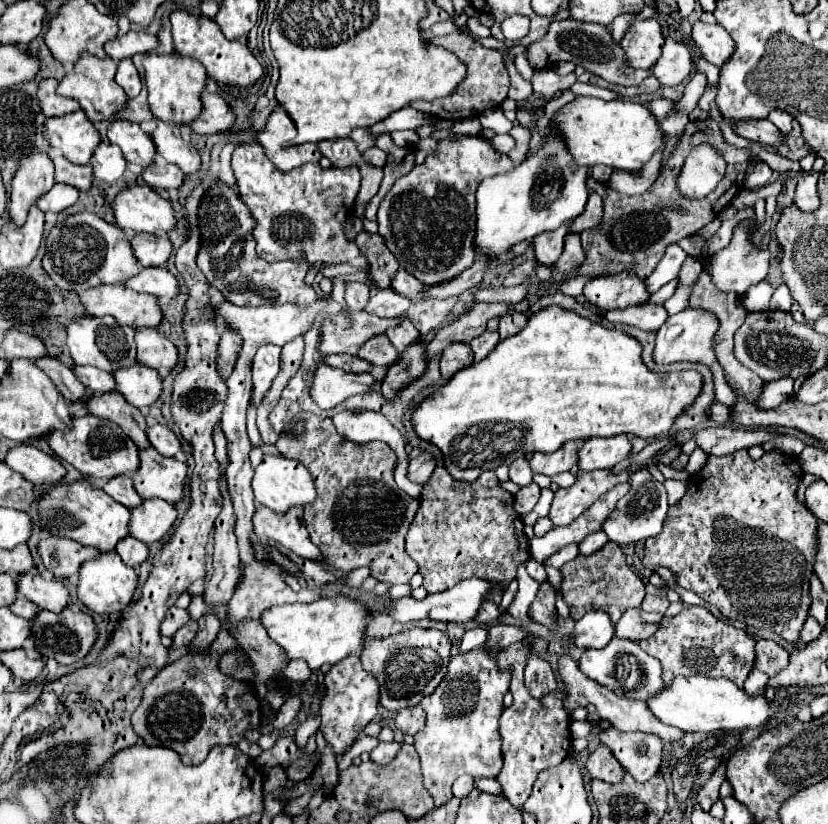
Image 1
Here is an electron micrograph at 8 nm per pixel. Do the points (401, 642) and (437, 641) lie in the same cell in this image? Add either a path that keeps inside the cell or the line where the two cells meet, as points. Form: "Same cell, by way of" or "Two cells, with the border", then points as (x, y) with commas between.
Same cell, by way of (419, 641)

